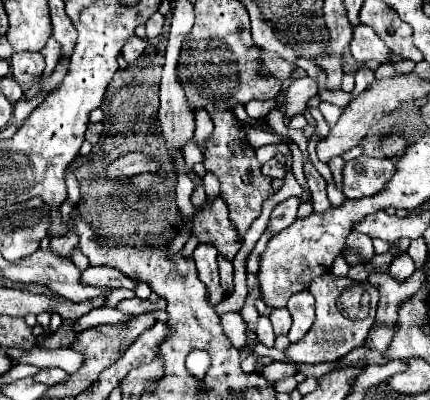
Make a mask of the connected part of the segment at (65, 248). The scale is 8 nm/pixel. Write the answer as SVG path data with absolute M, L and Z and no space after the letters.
M69 230L67 236L51 238L51 248L53 248L53 252L55 252L55 254L61 254L61 256L69 254L77 244L79 244L79 238L77 238L75 230Z

